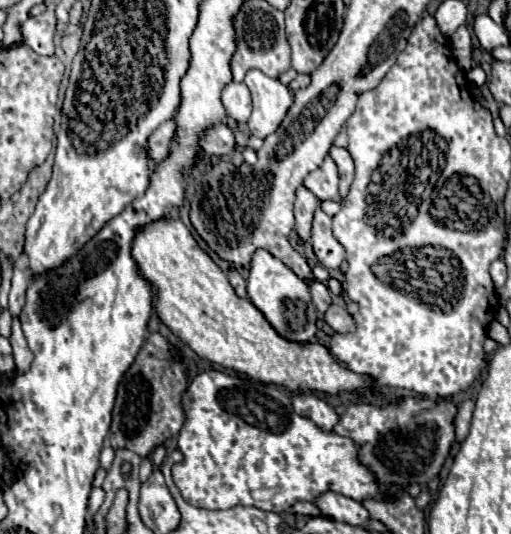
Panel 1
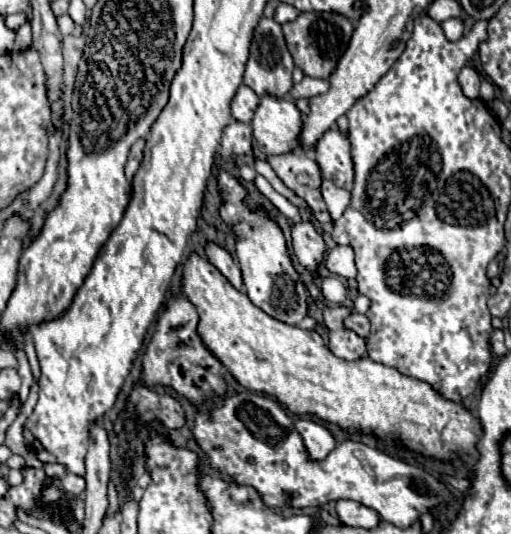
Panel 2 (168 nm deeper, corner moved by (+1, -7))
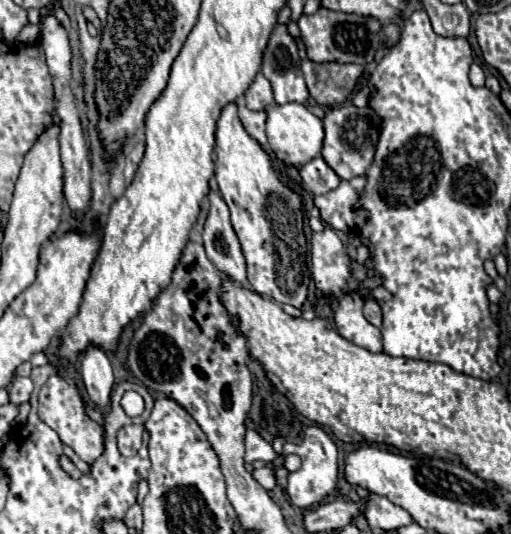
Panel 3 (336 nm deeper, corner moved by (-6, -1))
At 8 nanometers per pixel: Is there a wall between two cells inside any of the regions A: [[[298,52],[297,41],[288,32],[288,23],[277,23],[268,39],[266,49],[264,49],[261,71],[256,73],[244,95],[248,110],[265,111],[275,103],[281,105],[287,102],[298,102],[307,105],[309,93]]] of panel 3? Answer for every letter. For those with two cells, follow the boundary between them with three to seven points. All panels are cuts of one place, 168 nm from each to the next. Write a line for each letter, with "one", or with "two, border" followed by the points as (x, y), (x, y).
A: two, border (261, 71), (270, 84), (275, 102)

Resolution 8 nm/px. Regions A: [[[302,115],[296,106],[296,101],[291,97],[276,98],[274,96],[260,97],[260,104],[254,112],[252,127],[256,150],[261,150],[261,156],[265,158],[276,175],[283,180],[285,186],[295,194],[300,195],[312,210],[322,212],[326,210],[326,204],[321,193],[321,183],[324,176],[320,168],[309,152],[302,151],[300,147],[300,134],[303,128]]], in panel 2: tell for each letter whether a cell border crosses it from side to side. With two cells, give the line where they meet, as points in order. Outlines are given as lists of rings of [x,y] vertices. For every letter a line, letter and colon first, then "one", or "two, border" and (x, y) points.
A: two, border (300, 150), (269, 155), (265, 158)

